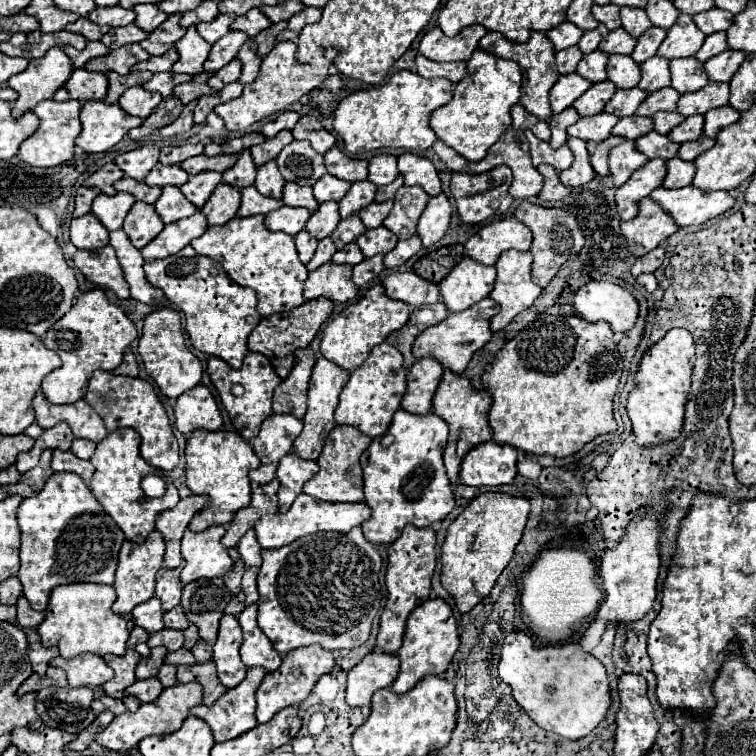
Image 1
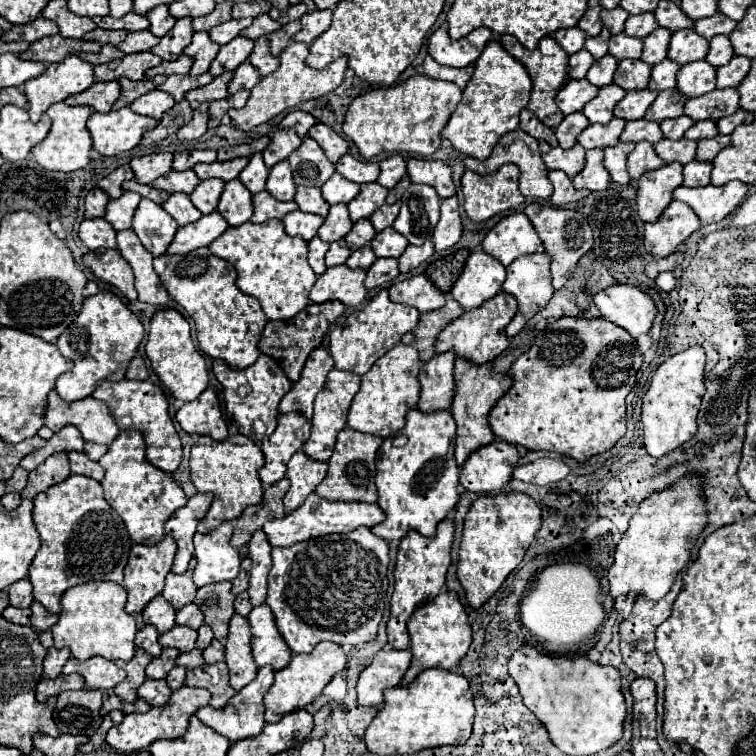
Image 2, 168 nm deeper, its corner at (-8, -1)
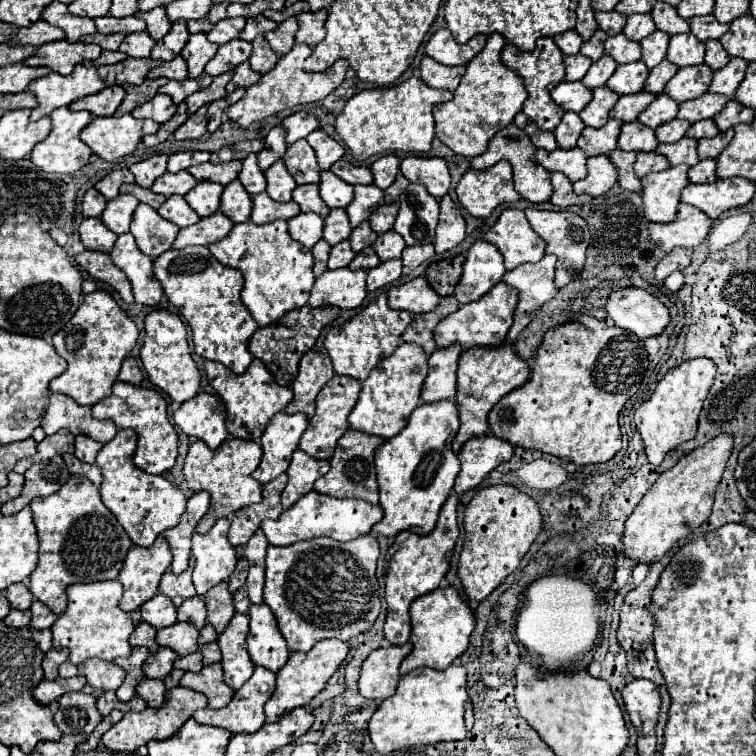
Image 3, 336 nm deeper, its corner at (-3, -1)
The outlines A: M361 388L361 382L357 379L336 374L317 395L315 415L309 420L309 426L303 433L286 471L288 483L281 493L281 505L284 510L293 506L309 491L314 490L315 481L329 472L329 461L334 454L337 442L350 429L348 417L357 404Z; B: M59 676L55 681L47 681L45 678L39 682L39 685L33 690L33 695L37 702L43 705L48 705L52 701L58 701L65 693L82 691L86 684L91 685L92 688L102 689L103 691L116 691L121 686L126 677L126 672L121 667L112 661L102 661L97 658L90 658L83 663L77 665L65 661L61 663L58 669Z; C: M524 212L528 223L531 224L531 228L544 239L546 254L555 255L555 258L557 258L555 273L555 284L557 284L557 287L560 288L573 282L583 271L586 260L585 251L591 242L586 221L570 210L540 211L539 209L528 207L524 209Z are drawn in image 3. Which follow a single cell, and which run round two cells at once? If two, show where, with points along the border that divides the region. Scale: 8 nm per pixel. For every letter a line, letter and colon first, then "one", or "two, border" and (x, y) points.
A: two, border (298, 448), (300, 447), (308, 454), (316, 458), (325, 459), (328, 462)
B: two, border (59, 676), (66, 678), (81, 675), (87, 683)
C: one

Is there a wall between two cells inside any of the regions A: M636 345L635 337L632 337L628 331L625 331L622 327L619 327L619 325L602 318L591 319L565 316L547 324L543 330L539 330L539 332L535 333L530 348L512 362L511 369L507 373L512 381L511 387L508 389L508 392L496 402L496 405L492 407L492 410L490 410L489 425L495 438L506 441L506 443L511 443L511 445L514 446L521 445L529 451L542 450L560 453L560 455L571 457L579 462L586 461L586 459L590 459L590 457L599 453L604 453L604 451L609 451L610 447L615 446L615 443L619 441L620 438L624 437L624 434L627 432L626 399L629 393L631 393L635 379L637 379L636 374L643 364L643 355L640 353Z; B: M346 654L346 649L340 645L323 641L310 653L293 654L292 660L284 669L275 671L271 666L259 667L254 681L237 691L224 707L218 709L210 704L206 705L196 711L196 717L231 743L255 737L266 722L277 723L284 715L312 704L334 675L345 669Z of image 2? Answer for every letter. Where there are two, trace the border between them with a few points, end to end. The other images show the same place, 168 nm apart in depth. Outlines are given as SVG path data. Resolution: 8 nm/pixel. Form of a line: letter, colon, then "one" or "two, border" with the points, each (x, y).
A: one
B: two, border (275, 671), (273, 680), (262, 699), (264, 718), (267, 721)

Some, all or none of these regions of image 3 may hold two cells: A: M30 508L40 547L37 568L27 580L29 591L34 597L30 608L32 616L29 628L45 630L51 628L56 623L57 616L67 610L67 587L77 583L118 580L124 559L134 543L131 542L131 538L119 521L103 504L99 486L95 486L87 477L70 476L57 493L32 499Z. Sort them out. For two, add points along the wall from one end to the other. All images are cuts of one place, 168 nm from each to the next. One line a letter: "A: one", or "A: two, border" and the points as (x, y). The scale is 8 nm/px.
A: two, border (34, 599), (37, 598), (57, 615)

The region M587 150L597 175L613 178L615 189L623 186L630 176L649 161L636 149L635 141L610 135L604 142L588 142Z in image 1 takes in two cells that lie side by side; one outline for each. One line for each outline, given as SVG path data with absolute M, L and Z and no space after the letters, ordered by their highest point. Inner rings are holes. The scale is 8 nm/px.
M610 135L604 142L588 142L587 150L594 171L597 175L611 175L609 170L609 154L620 143L625 142L621 136Z
M625 139L609 154L609 170L615 189L623 186L630 176L649 161L648 157L636 149L635 141Z

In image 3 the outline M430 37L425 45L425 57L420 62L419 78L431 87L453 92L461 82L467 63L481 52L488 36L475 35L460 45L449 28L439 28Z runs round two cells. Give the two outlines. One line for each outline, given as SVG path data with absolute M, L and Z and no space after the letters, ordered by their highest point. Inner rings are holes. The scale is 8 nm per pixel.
M439 28L430 37L425 45L426 55L447 66L466 66L481 52L488 38L485 35L475 35L469 42L460 45L449 28Z
M426 54L420 63L418 75L424 83L437 89L447 89L452 92L457 89L466 69L466 66L441 65Z

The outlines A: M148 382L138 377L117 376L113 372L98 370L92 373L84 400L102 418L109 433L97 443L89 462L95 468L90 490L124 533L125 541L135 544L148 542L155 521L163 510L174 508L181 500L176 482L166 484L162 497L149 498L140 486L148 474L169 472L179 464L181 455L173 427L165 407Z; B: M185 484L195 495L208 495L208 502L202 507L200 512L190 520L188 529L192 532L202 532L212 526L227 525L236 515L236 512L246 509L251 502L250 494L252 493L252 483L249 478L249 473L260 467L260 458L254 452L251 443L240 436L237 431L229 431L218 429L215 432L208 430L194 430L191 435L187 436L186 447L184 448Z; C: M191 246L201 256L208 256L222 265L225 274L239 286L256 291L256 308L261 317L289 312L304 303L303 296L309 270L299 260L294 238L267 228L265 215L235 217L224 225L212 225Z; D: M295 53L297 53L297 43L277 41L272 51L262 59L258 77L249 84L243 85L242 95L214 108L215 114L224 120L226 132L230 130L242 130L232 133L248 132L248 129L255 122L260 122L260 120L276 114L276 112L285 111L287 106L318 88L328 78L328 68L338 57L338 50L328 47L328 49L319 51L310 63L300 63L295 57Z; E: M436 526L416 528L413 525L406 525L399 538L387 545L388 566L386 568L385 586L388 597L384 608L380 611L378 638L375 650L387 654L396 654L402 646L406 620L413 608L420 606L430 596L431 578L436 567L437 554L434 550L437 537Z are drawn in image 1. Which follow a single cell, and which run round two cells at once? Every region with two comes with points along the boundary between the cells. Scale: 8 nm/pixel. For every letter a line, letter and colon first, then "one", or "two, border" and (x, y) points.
A: two, border (109, 432), (120, 427), (131, 427), (140, 438), (139, 453), (161, 471)
B: one
C: one
D: one
E: one

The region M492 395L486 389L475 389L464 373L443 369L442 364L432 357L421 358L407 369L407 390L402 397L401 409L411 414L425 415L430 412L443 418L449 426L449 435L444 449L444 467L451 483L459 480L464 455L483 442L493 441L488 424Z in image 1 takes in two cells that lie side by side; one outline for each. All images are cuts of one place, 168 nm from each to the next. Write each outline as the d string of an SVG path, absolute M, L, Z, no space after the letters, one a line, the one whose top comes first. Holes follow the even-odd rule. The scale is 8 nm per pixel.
M432 357L421 358L407 369L407 390L402 397L401 409L419 415L432 412L434 394L443 373L442 364Z
M444 369L432 403L432 412L443 418L449 426L449 435L444 449L444 467L451 483L459 480L460 467L464 455L483 442L493 441L492 430L488 424L488 414L492 395L486 389L475 389L464 373L456 374L453 370Z

